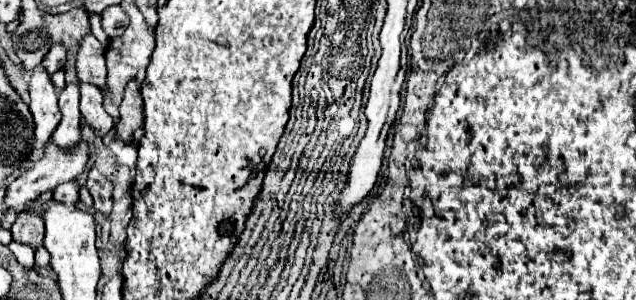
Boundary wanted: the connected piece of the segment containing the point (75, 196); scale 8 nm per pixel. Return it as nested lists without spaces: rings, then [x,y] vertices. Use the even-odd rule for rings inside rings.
[[[77,182],[61,184],[59,188],[53,190],[53,200],[63,202],[63,204],[77,204],[79,202],[79,184]]]

